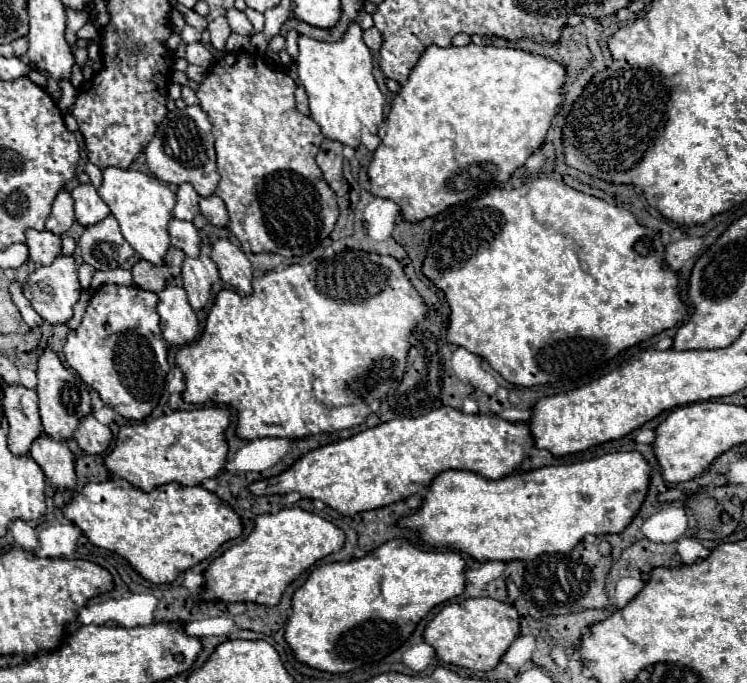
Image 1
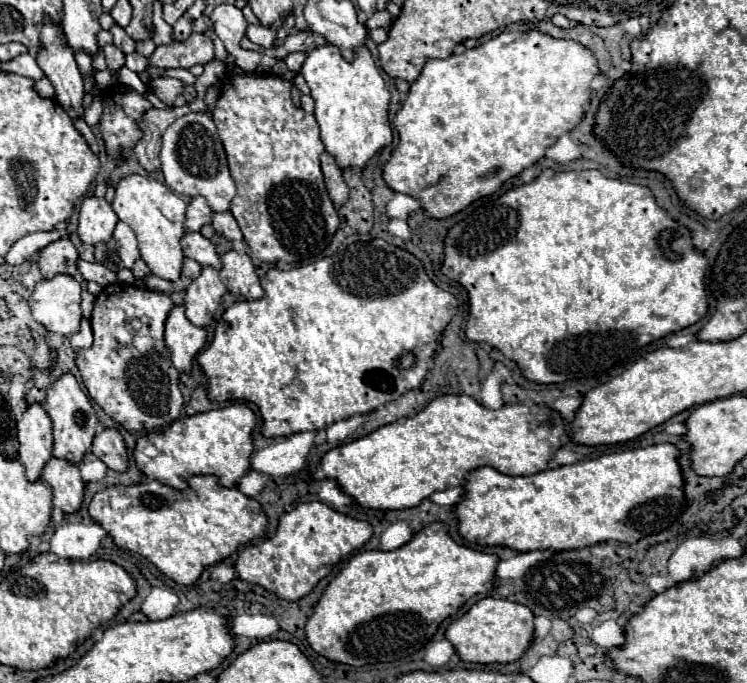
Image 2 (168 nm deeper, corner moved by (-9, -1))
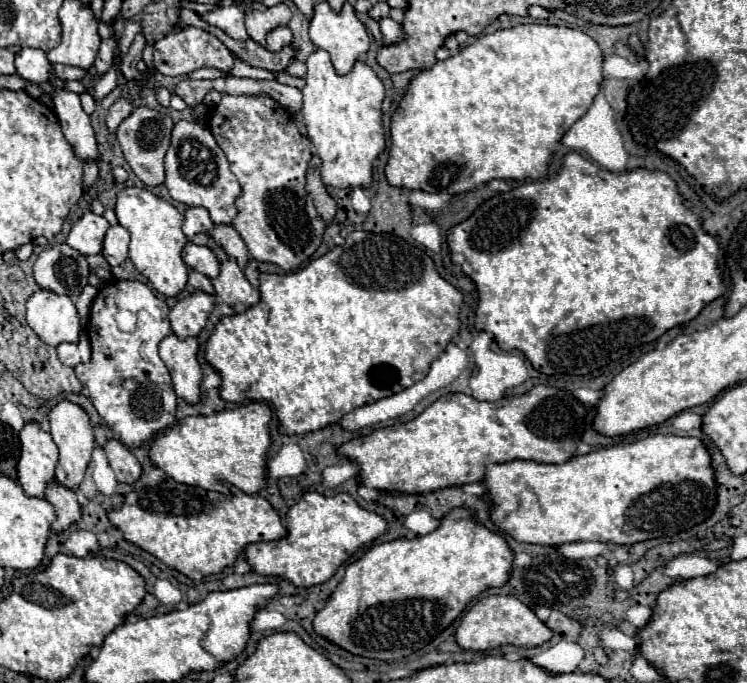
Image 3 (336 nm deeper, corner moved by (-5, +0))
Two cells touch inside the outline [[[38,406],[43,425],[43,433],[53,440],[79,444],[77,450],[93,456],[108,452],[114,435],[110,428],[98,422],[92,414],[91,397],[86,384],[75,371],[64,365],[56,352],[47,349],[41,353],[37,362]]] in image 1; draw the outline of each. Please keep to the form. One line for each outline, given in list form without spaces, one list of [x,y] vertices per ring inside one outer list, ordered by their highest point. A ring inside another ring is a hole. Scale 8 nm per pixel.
[[[47,349],[41,353],[37,362],[38,406],[43,425],[43,433],[53,440],[69,443],[85,416],[92,413],[91,397],[86,384],[81,381],[75,371],[64,365],[56,352]]]
[[[91,413],[80,422],[80,426],[74,433],[73,442],[79,444],[77,450],[97,456],[108,452],[112,439],[114,439],[114,435],[110,428],[98,422]]]

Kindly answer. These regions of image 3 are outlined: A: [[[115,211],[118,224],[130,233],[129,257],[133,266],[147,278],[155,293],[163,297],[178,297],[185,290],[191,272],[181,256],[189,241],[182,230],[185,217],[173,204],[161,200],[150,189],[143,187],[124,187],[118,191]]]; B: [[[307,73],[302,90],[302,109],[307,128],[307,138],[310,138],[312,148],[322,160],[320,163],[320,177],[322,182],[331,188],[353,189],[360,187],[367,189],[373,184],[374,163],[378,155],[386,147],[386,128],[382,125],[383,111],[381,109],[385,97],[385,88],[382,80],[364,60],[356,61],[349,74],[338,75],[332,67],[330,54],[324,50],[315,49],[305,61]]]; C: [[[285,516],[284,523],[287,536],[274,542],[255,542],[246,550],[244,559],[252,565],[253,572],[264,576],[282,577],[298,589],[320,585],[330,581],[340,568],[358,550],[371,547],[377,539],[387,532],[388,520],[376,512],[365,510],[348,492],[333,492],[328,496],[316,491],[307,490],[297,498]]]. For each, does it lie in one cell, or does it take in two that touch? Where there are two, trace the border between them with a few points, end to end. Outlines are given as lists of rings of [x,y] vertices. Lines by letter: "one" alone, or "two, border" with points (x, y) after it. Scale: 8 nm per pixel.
A: one
B: one
C: one

